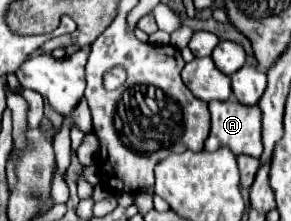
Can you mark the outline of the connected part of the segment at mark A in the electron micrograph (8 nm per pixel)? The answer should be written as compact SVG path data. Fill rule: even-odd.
M210 102L208 104L210 114L212 114L212 126L210 126L210 136L206 138L204 150L218 150L220 146L228 146L236 156L240 154L248 154L254 158L260 158L262 154L262 114L258 106L244 106L240 102Z

